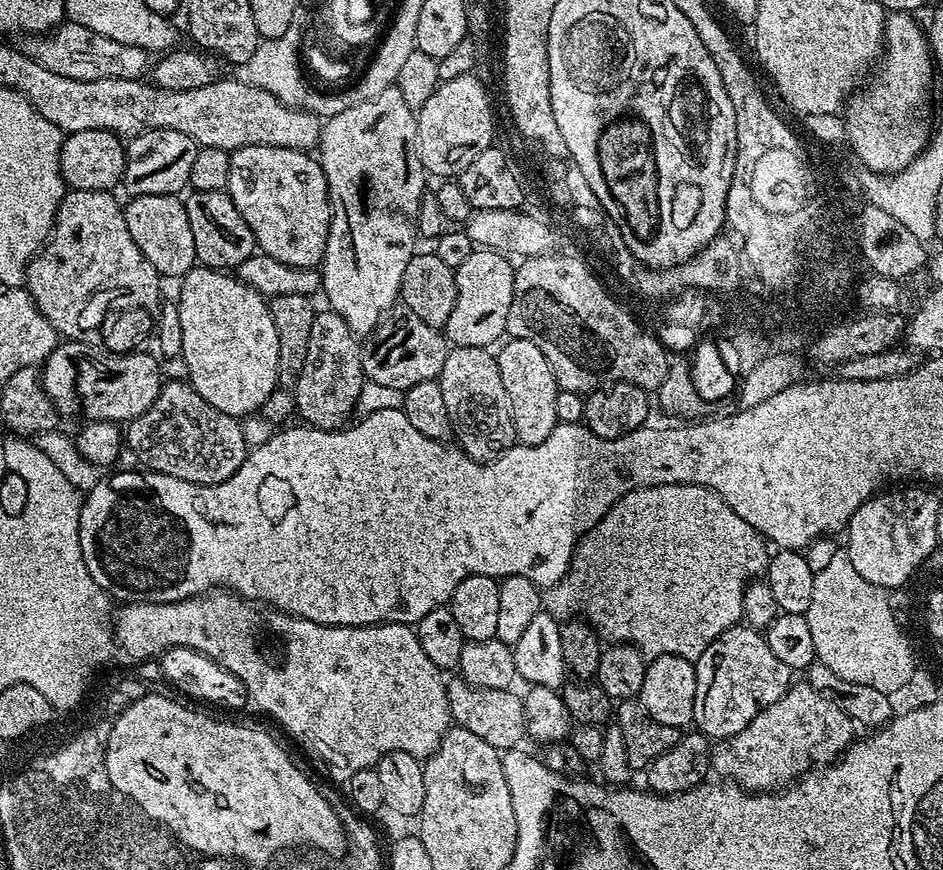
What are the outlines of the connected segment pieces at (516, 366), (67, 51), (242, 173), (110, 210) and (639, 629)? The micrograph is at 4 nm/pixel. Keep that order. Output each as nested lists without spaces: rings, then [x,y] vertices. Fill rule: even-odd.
[[[508,338],[499,348],[500,352],[495,353],[495,358],[502,374],[502,386],[506,386],[506,398],[510,398],[510,418],[514,418],[517,441],[522,444],[537,444],[550,438],[557,426],[554,402],[560,389],[556,387],[554,370],[550,362],[546,362],[546,354],[542,354],[542,350],[538,350],[538,346],[534,346],[534,342],[529,340]]]
[[[61,22],[47,34],[28,34],[23,37],[22,51],[46,70],[64,78],[93,80],[94,78],[141,79],[149,71],[150,54],[145,48],[126,46],[98,34],[95,27],[84,22]]]
[[[261,144],[235,148],[230,153],[230,178],[226,191],[234,206],[238,206],[238,214],[246,218],[246,226],[250,226],[259,251],[295,268],[316,268],[321,263],[319,260],[328,248],[328,231],[332,228],[334,209],[328,198],[328,183],[324,171],[315,155],[299,148]]]
[[[65,191],[47,244],[28,263],[27,290],[34,298],[38,310],[42,310],[50,326],[54,326],[54,330],[61,337],[85,342],[95,341],[113,314],[131,308],[156,310],[162,303],[162,277],[156,267],[148,261],[146,254],[138,250],[138,242],[130,238],[121,201],[116,201],[114,197],[112,192]]]
[[[663,484],[662,486],[650,486],[649,488],[636,488],[630,494],[622,497],[611,510],[608,511],[593,526],[588,533],[580,539],[576,545],[576,554],[572,557],[568,573],[554,585],[547,589],[542,596],[543,611],[557,618],[572,618],[579,614],[596,629],[596,635],[604,642],[619,642],[632,644],[645,657],[651,658],[662,654],[674,654],[678,658],[686,658],[695,661],[722,634],[727,628],[735,628],[741,623],[744,614],[744,589],[753,580],[763,577],[768,570],[770,559],[770,545],[764,536],[750,522],[738,518],[726,502],[717,492],[710,491],[697,484]]]

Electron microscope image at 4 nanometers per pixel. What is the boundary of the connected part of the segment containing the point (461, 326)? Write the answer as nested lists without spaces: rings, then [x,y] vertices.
[[[477,247],[466,258],[466,262],[455,269],[454,310],[450,310],[450,318],[442,329],[449,345],[458,348],[462,346],[488,348],[492,343],[495,345],[507,333],[506,318],[510,318],[510,298],[514,298],[516,277],[516,268],[511,262],[513,263],[505,253]]]

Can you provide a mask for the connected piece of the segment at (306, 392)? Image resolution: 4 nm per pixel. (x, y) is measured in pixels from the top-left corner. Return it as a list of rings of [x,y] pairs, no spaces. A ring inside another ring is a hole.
[[[331,310],[317,311],[314,318],[314,327],[310,329],[310,346],[306,346],[306,366],[302,366],[300,377],[294,389],[296,410],[305,425],[314,428],[324,428],[327,432],[343,429],[349,423],[350,417],[355,413],[358,394],[362,394],[365,384],[364,356],[360,352],[361,341],[356,333],[346,326],[346,318],[342,314]]]

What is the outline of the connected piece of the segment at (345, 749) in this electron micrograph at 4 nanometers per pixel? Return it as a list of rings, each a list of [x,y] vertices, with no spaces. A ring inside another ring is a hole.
[[[214,590],[194,599],[179,600],[176,603],[140,603],[123,605],[117,611],[114,622],[114,636],[117,645],[124,648],[125,652],[136,658],[135,660],[152,660],[160,657],[164,651],[172,647],[190,647],[216,661],[226,670],[242,680],[248,691],[248,699],[255,703],[268,716],[273,716],[306,751],[312,756],[317,756],[328,767],[328,772],[337,782],[348,779],[350,774],[358,774],[358,770],[373,767],[379,762],[380,757],[391,752],[401,752],[411,756],[427,758],[438,750],[442,738],[448,733],[453,723],[448,705],[448,686],[441,669],[426,658],[422,646],[418,646],[415,631],[407,624],[368,624],[364,628],[343,628],[303,620],[297,616],[289,616],[287,612],[278,612],[275,608],[261,606],[245,600],[227,590]]]

